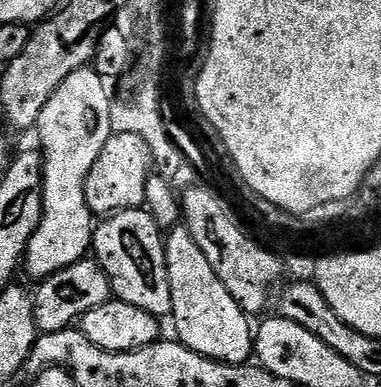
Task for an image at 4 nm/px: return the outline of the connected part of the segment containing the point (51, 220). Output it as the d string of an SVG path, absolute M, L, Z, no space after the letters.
M87 65L70 73L42 109L38 132L44 138L44 213L34 237L28 242L28 250L22 260L23 270L28 270L36 281L43 281L49 275L66 270L92 251L94 216L86 205L86 181L90 177L90 169L94 169L94 161L98 161L102 149L106 149L106 141L114 134L114 104L112 105L112 95L108 92L108 87L106 80Z

